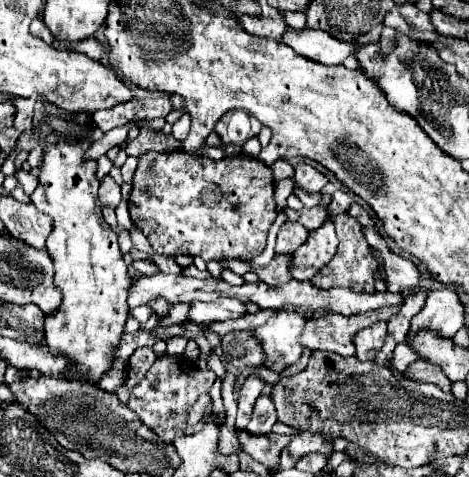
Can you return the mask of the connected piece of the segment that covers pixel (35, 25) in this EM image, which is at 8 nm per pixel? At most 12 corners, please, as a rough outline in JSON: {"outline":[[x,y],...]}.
{"outline":[[40,18],[32,22],[30,30],[46,44],[54,42],[54,36]]}

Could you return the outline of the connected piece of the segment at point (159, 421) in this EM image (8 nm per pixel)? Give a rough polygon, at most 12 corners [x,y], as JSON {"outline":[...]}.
{"outline":[[162,354],[128,406],[162,440],[186,430],[186,416],[216,374]]}

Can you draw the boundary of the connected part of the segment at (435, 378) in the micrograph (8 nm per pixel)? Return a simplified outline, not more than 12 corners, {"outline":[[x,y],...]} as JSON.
{"outline":[[424,360],[408,364],[404,376],[414,382],[436,384],[450,392],[452,382],[440,368]]}

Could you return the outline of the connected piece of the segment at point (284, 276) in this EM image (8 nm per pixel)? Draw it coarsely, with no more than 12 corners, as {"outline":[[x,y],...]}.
{"outline":[[275,256],[272,263],[252,268],[269,286],[282,286],[292,278],[290,256]]}

